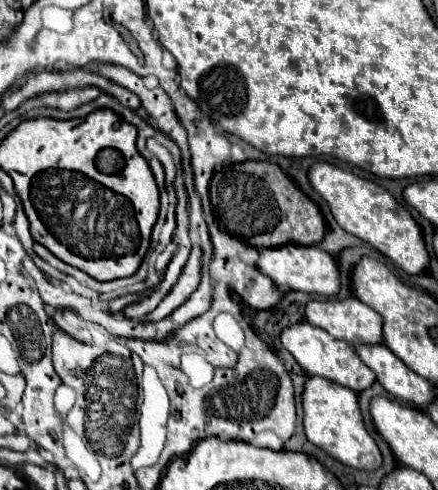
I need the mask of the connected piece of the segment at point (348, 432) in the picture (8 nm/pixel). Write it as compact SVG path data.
M309 377L303 389L303 411L305 435L313 445L329 453L333 459L361 471L375 471L381 467L383 455L365 429L355 391L323 377Z

